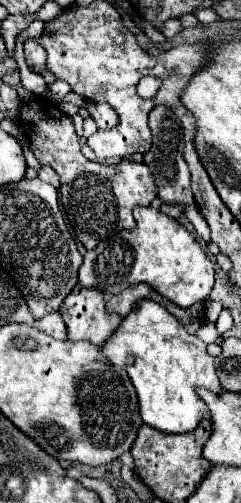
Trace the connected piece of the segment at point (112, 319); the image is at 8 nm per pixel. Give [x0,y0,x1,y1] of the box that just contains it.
[59,286,121,348]

